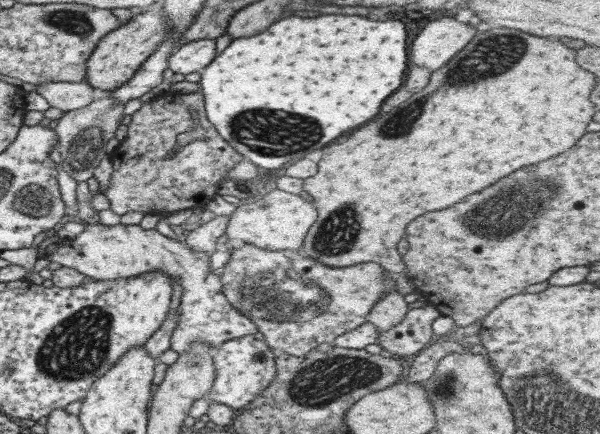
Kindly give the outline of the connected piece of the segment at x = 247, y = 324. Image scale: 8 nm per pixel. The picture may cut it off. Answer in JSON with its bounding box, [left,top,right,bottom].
[43,224,256,354]

